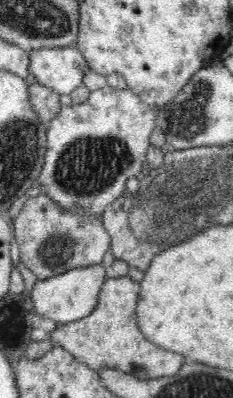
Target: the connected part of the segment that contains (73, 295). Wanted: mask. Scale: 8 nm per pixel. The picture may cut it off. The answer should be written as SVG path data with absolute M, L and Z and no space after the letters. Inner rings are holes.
M101 264L73 268L69 272L59 273L47 280L38 280L28 290L32 298L34 312L45 318L51 318L61 325L81 320L95 308L98 292L106 279L106 268Z

